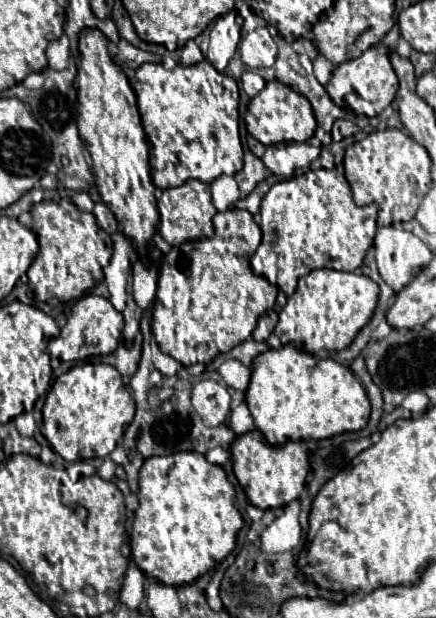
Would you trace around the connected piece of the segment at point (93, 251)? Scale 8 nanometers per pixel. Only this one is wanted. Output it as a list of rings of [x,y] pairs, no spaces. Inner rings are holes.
[[[68,200],[38,202],[32,206],[31,216],[31,230],[40,244],[40,252],[32,262],[32,266],[28,268],[28,280],[30,280],[28,284],[34,290],[35,299],[45,302],[52,296],[56,296],[58,300],[68,302],[68,300],[82,298],[104,277],[103,267],[98,260],[111,258],[113,253],[111,236],[104,230],[100,230],[92,213],[80,212]],[[84,248],[86,252],[82,254]]]

